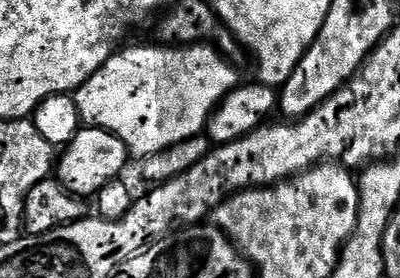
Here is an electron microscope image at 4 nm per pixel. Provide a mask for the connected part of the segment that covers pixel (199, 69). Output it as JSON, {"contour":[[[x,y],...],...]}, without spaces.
{"contour":[[[206,43],[189,45],[153,45],[154,47],[123,46],[114,52],[114,56],[84,85],[73,92],[76,109],[83,124],[87,127],[99,127],[124,141],[127,152],[138,161],[145,161],[160,149],[180,145],[192,137],[203,134],[206,123],[213,111],[222,104],[222,98],[239,86],[238,71],[231,60],[217,46]]]}

